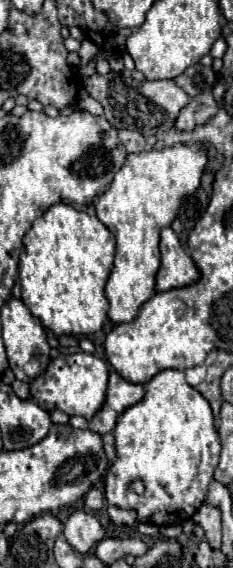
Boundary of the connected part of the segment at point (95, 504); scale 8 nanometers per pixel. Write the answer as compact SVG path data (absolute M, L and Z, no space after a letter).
M92 486L88 490L88 494L84 496L84 504L88 510L100 510L102 504L104 504L104 496L102 496L102 490L98 486Z

